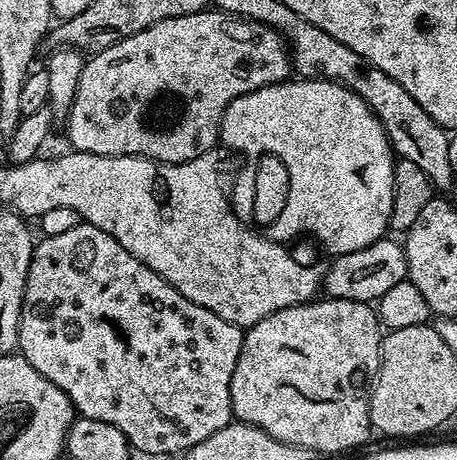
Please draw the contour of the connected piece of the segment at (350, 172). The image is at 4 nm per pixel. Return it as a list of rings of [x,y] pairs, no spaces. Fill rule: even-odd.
[[[288,79],[279,81],[275,85],[266,85],[260,89],[253,89],[251,93],[241,94],[237,99],[229,102],[227,110],[223,113],[223,120],[219,122],[219,141],[247,156],[248,169],[241,170],[235,177],[235,193],[233,189],[235,214],[245,222],[252,221],[254,228],[263,236],[269,238],[270,241],[291,243],[294,237],[299,237],[302,233],[308,233],[309,236],[316,237],[328,249],[328,254],[338,255],[349,251],[361,251],[361,247],[369,247],[369,243],[377,243],[388,236],[391,212],[393,211],[393,171],[395,170],[397,157],[392,150],[389,139],[385,135],[385,131],[381,127],[381,123],[375,118],[375,112],[367,106],[365,99],[361,99],[352,89],[346,89],[338,81]],[[266,157],[272,157],[279,164],[279,181],[281,184],[287,185],[287,190],[284,191],[283,198],[279,201],[280,209],[271,209],[268,213],[263,210],[267,205],[267,185],[265,182],[259,181],[259,168],[262,167],[263,160]]]

